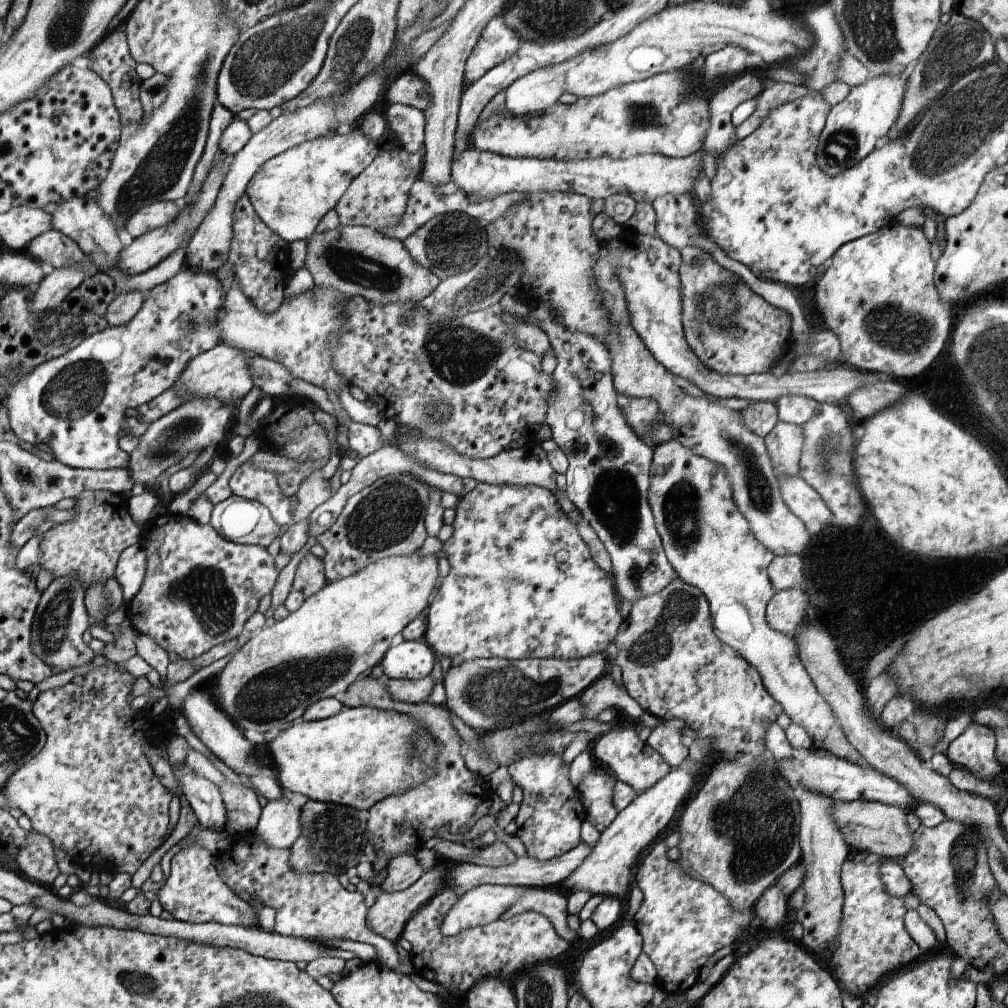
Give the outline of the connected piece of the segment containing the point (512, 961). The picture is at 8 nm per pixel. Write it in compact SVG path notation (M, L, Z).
M442 890L406 922L402 936L412 944L409 954L414 974L440 985L454 986L455 993L467 994L485 978L512 983L508 976L514 976L520 968L542 963L542 960L554 960L568 950L570 943L558 936L550 920L534 911L519 913L508 920L498 918L484 926L468 927L453 937L444 935L444 916L458 900L459 895L455 891Z

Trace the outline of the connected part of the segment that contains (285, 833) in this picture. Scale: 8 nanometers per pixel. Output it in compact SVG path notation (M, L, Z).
M283 796L277 801L268 801L261 808L261 815L254 832L271 847L289 849L301 836L301 809L293 806Z

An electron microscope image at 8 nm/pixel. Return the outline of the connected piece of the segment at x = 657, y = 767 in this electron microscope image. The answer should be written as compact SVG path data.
M621 725L599 736L591 745L591 754L608 764L618 781L625 782L640 794L661 781L673 768L663 759L659 751L654 750L646 741L638 737L634 728Z

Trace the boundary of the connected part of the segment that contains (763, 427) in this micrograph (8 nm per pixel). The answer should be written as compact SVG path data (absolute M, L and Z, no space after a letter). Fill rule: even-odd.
M750 401L749 406L738 412L743 425L762 438L780 422L777 406L772 401Z

